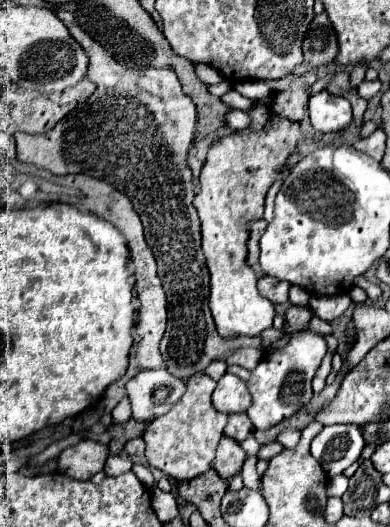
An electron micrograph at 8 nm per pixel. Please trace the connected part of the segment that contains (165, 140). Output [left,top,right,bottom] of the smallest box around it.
[16,24,262,380]

